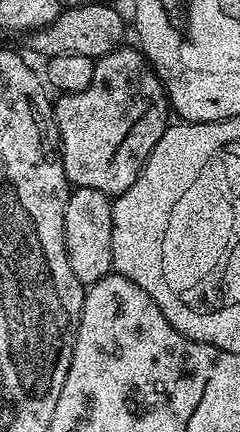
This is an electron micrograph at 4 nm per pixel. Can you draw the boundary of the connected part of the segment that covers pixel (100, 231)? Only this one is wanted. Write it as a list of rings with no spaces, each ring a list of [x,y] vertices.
[[[75,188],[64,211],[64,239],[68,263],[83,287],[104,279],[113,270],[112,263],[112,211],[111,198],[100,191]]]

